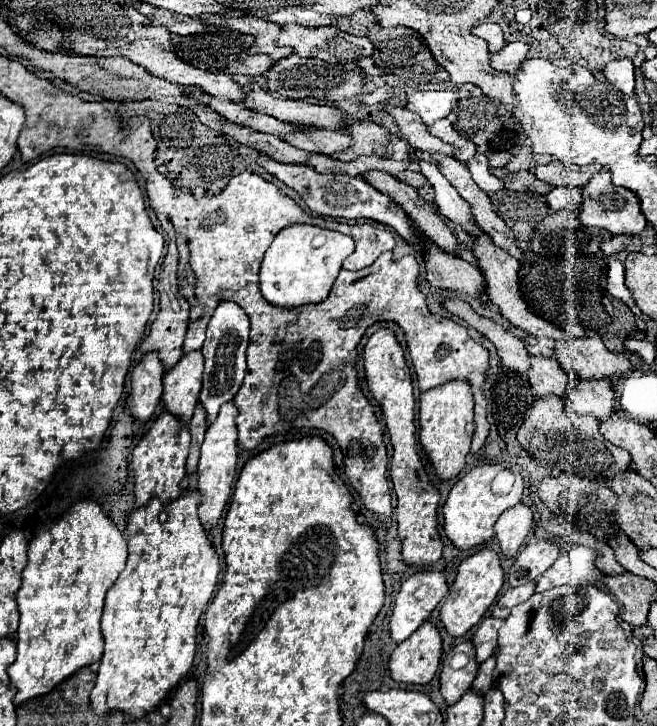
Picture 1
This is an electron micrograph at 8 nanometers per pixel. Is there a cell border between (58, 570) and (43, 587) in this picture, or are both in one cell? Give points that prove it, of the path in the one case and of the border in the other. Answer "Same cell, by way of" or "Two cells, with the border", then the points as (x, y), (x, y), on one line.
Same cell, by way of (47, 575)

